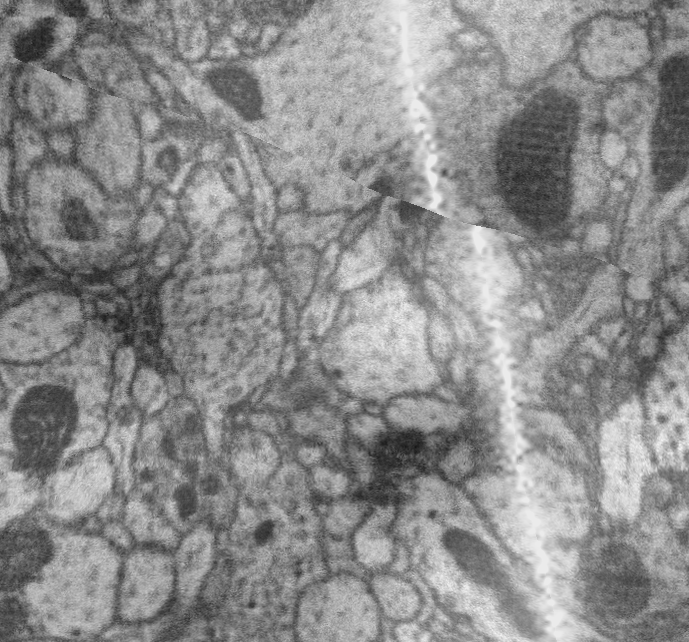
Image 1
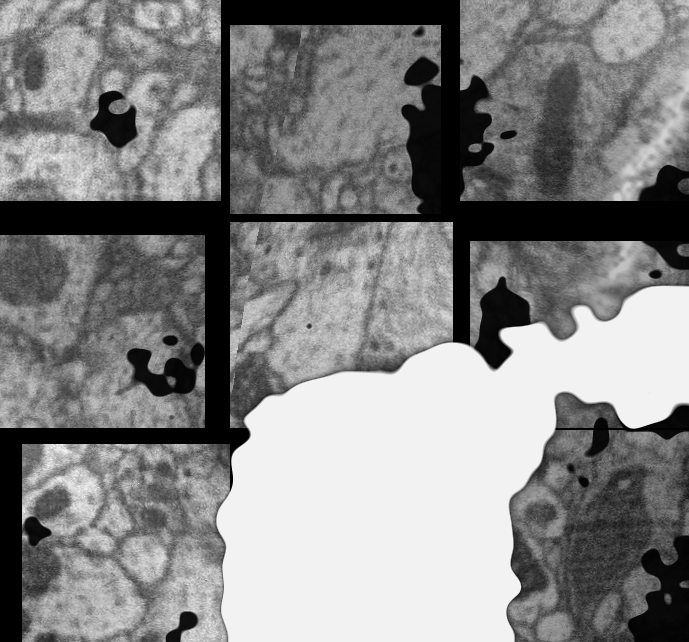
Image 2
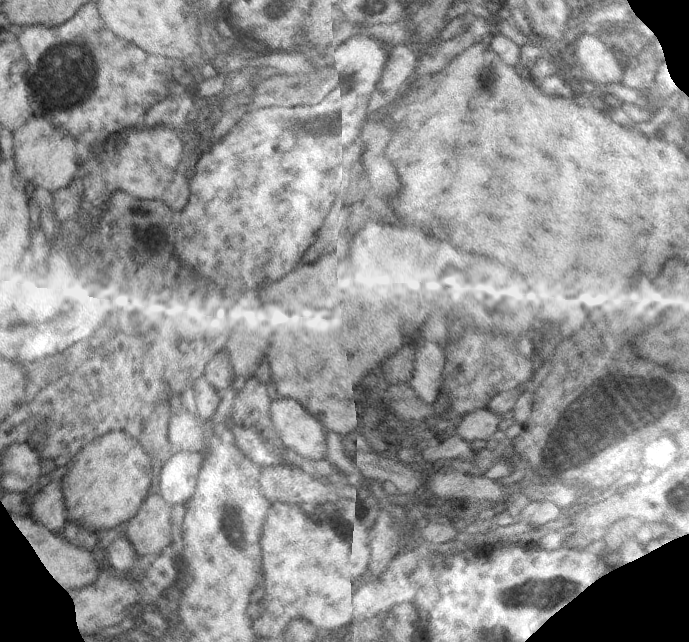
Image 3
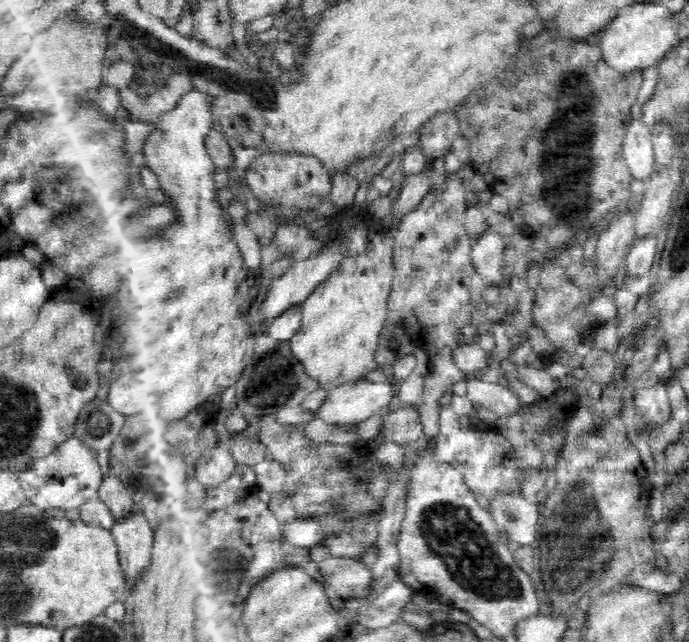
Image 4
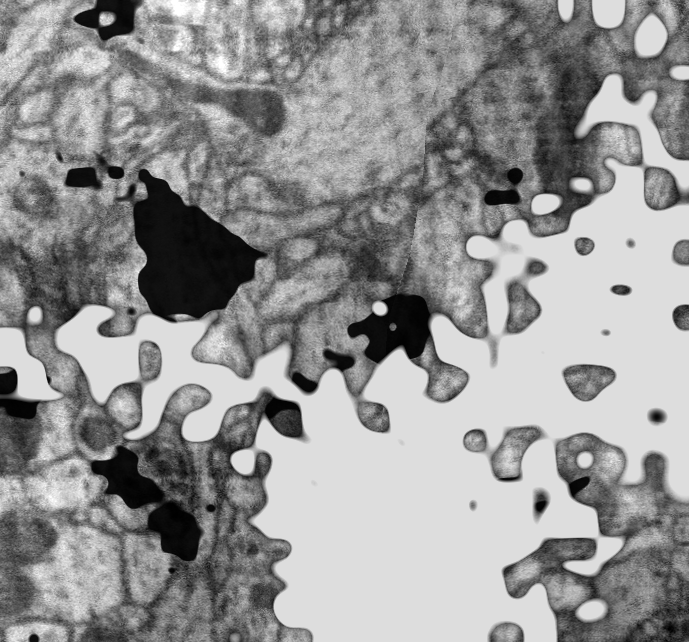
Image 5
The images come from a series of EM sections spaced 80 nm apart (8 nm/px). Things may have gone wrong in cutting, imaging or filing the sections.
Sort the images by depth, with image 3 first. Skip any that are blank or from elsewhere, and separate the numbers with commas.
3, 1, 5, 4, 2

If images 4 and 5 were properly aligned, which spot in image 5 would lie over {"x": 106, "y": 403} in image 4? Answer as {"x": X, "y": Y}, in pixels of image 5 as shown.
{"x": 107, "y": 414}

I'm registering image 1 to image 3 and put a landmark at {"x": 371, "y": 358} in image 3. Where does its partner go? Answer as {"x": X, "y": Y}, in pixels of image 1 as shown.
{"x": 424, "y": 337}

